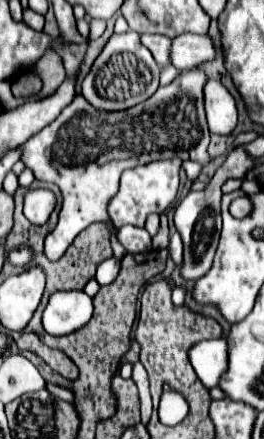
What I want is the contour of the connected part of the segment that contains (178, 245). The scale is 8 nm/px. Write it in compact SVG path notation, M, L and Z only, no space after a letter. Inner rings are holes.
M173 234L173 236L171 236L169 256L171 256L171 260L173 260L177 266L181 264L181 258L183 258L183 242L181 242L181 236L179 236L179 234Z

